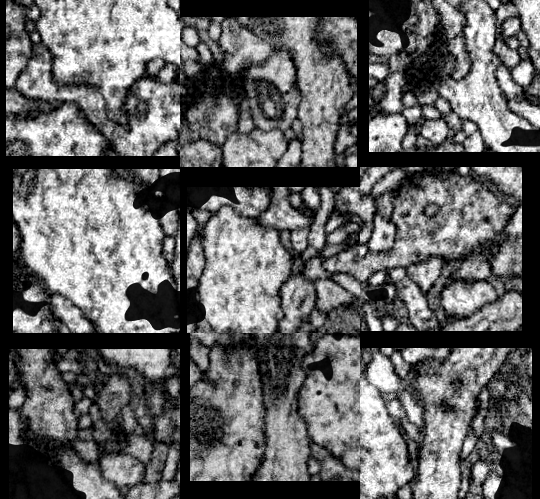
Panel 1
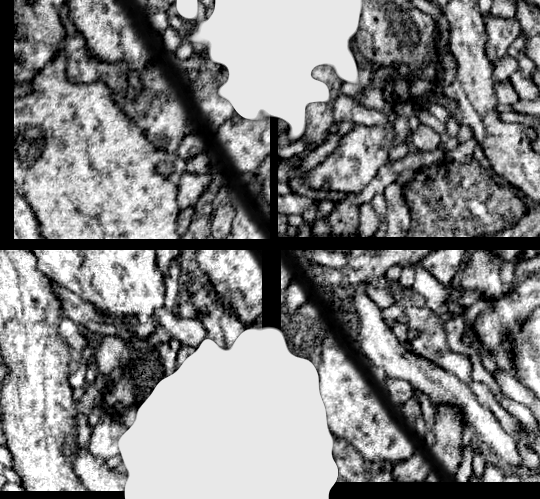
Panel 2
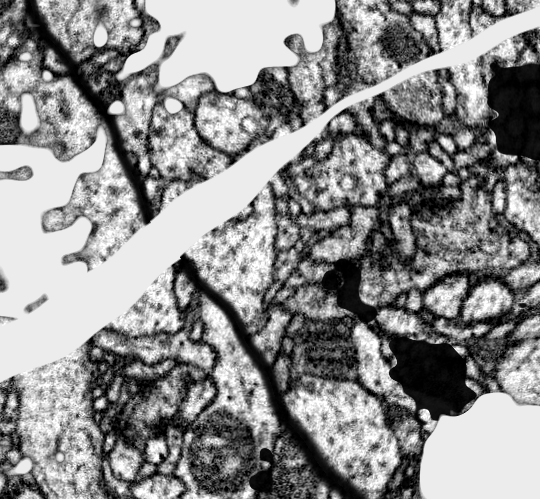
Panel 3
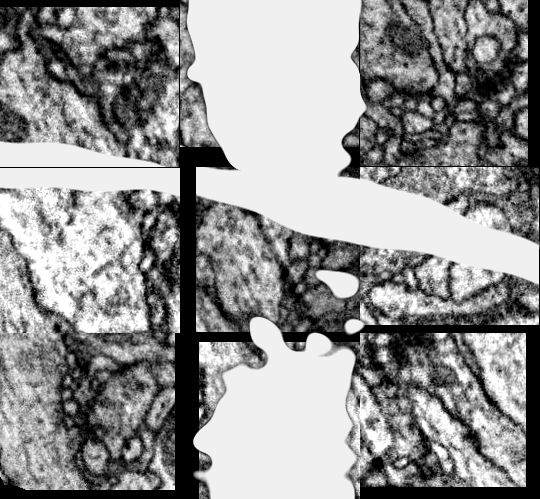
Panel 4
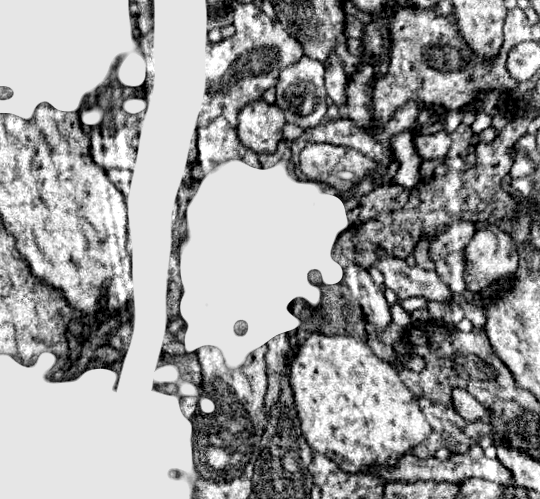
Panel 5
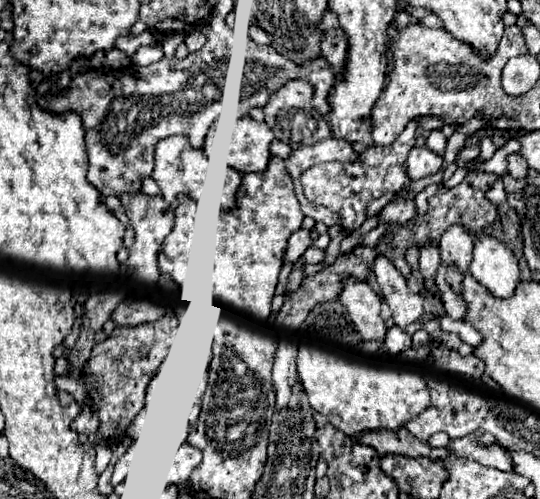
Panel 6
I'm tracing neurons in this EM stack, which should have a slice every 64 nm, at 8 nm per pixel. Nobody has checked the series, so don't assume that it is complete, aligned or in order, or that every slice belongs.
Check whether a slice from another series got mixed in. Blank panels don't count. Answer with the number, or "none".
none

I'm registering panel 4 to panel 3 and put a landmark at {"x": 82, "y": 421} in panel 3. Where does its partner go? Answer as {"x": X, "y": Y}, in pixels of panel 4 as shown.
{"x": 54, "y": 423}

